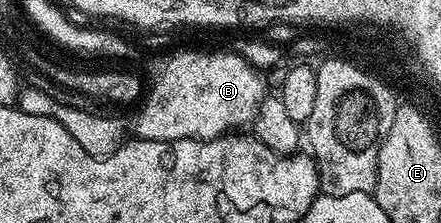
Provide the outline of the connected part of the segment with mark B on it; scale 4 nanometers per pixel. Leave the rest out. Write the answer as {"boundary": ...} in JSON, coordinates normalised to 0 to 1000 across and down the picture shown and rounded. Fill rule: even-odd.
{"boundary":[[[433,220],[426,238],[406,238],[381,265],[370,332],[345,399],[340,386],[306,578],[302,561],[304,610],[327,632],[381,641],[431,614],[474,632],[540,583],[533,578],[540,561],[567,565],[601,430],[596,345],[590,314],[526,229],[449,238]],[[433,363],[442,377],[442,417],[433,417]]]}

